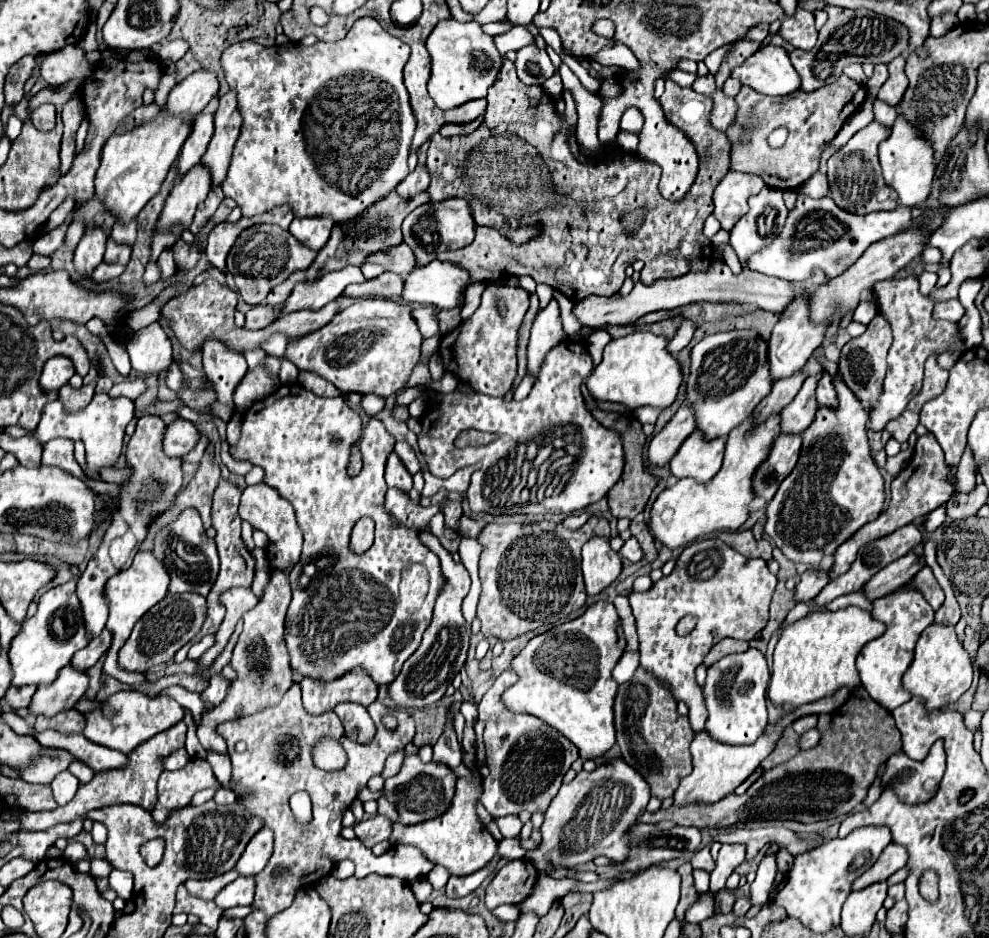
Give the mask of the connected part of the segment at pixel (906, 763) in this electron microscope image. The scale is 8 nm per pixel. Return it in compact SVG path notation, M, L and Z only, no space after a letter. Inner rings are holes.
M932 750L926 760L916 762L904 752L898 752L886 764L882 786L894 790L902 802L920 804L930 800L938 790L946 768L946 754L944 750Z

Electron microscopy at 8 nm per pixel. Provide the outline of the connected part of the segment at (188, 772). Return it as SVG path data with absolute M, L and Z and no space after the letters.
M190 760L182 770L164 772L158 780L158 804L152 812L156 824L166 822L166 818L174 812L184 808L192 800L192 796L216 784L210 776L210 766L200 760Z

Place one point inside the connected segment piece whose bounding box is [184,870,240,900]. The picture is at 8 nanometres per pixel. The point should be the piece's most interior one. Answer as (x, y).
(207, 889)

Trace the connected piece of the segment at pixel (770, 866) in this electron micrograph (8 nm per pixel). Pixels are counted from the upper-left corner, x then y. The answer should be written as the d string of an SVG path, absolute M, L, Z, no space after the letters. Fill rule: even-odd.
M776 852L766 854L762 858L760 866L758 866L756 880L752 882L752 888L750 888L750 900L752 900L752 904L764 904L764 902L768 902L768 892L770 892L770 888L774 884L776 872L778 872Z

